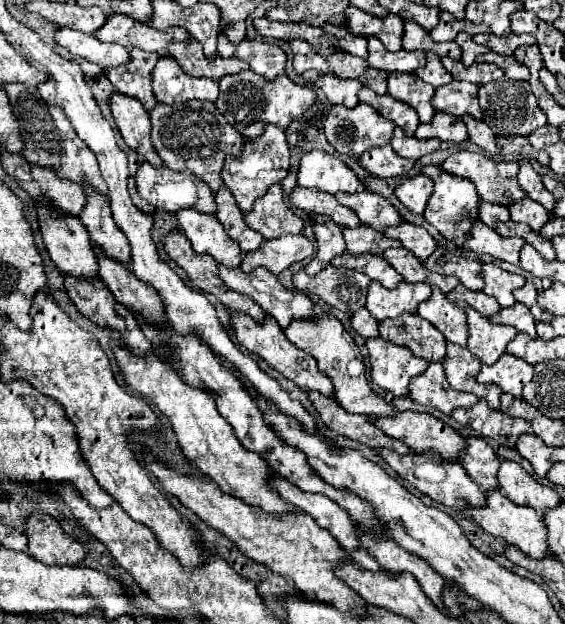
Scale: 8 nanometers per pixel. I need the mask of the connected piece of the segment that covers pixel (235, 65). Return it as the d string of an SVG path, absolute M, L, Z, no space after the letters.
M188 38L186 42L170 42L166 54L176 58L182 70L186 70L186 74L190 76L204 76L218 80L226 74L238 74L242 70L248 70L246 62L238 58L220 58L220 56L214 60L206 58L202 46L194 38Z

